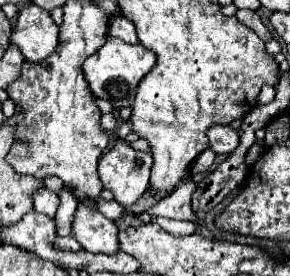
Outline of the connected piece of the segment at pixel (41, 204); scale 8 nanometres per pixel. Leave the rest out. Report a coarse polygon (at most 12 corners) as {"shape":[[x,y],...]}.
{"shape":[[34,191],[34,211],[54,219],[58,199],[52,191]]}

